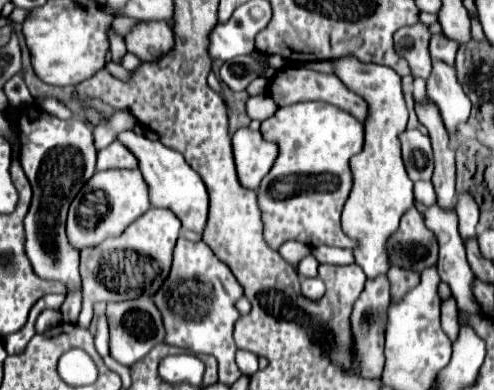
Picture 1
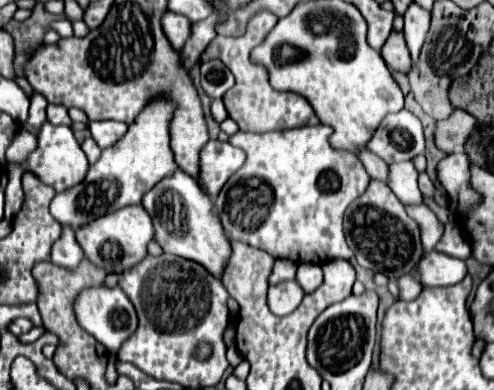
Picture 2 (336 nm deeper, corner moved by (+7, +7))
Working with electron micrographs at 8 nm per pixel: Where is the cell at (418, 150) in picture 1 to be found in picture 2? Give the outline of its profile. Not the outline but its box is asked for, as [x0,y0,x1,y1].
[368,109,424,165]

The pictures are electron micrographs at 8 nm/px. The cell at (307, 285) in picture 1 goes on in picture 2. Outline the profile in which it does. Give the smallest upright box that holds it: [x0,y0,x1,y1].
[268,281,304,315]

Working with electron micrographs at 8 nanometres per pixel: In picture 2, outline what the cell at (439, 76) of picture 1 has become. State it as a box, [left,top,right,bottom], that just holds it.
[404,3,430,63]

